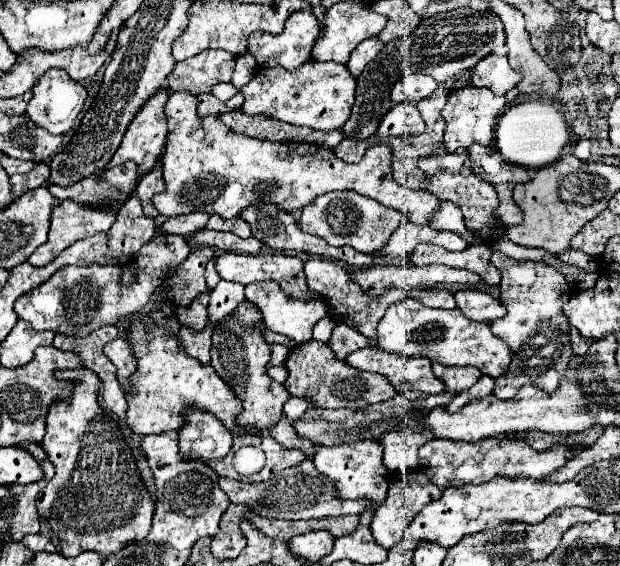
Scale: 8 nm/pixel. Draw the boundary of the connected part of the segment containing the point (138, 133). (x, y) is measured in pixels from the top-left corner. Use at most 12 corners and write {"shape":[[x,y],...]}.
{"shape":[[166,88],[132,120],[104,170],[136,162],[154,170],[166,142]]}

